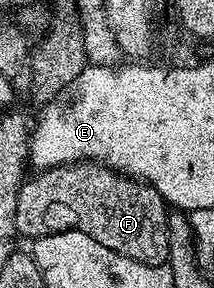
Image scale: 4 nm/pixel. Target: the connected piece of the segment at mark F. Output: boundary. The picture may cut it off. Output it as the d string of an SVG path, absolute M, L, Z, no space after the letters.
M98 163L58 165L31 176L24 180L17 195L20 235L26 235L31 225L62 226L63 217L68 217L74 228L97 239L101 247L124 253L135 261L162 265L170 258L167 246L169 206L157 190L142 180L122 176Z

